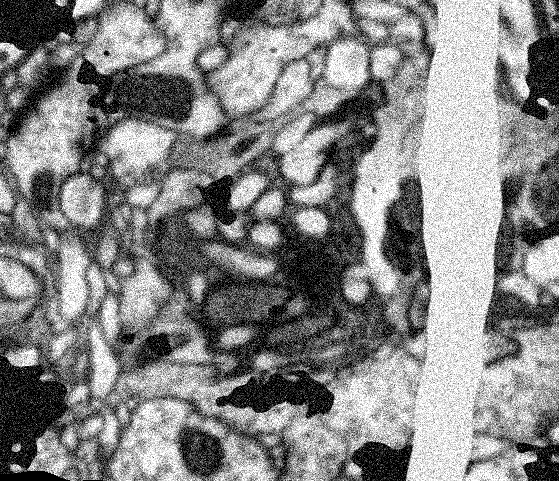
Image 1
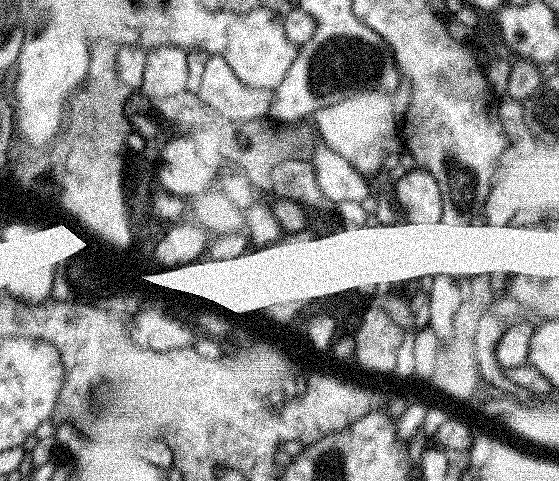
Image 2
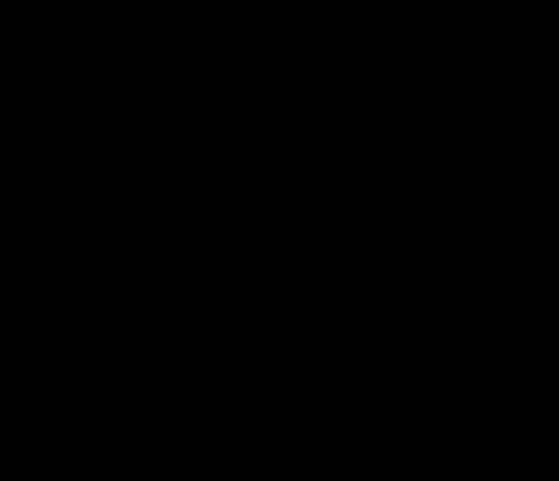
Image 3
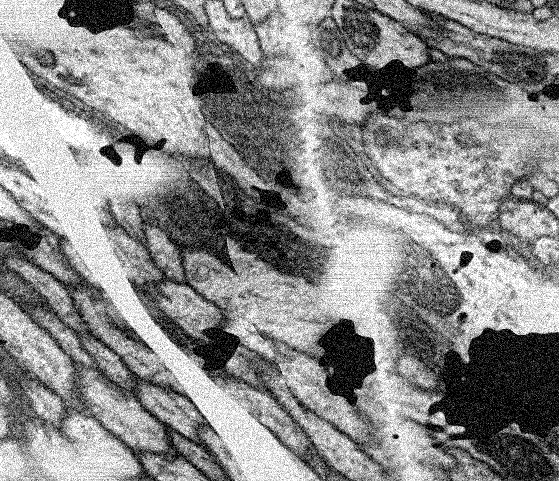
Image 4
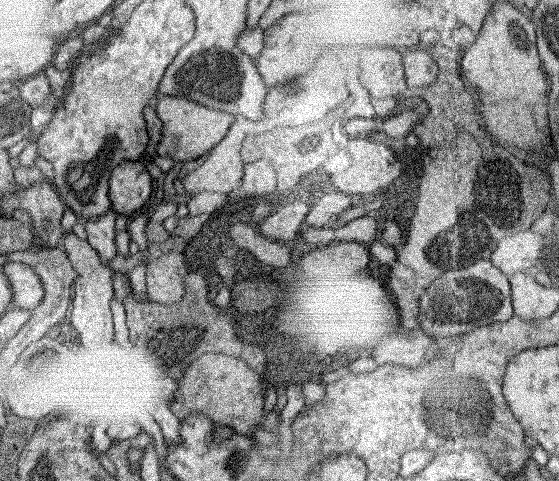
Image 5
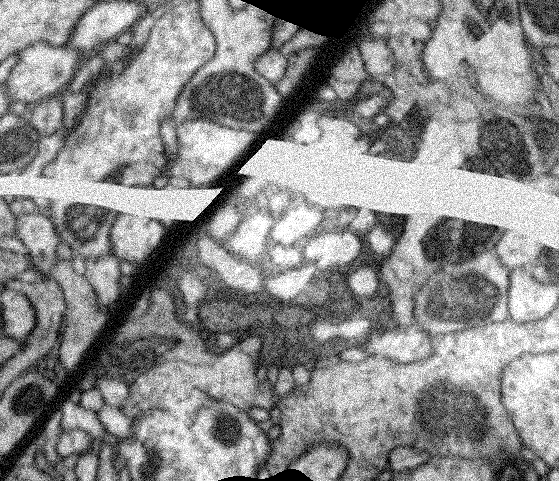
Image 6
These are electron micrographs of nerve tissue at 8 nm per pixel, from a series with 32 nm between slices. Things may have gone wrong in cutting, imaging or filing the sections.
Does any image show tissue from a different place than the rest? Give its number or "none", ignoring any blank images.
4

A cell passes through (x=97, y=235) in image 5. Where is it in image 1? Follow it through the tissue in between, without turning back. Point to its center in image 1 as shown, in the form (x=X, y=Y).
(x=74, y=255)

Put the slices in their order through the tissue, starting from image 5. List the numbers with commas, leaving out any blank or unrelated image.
5, 6, 2, 1

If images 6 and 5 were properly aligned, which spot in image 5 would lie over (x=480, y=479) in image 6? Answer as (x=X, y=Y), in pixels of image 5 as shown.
(x=481, y=468)

